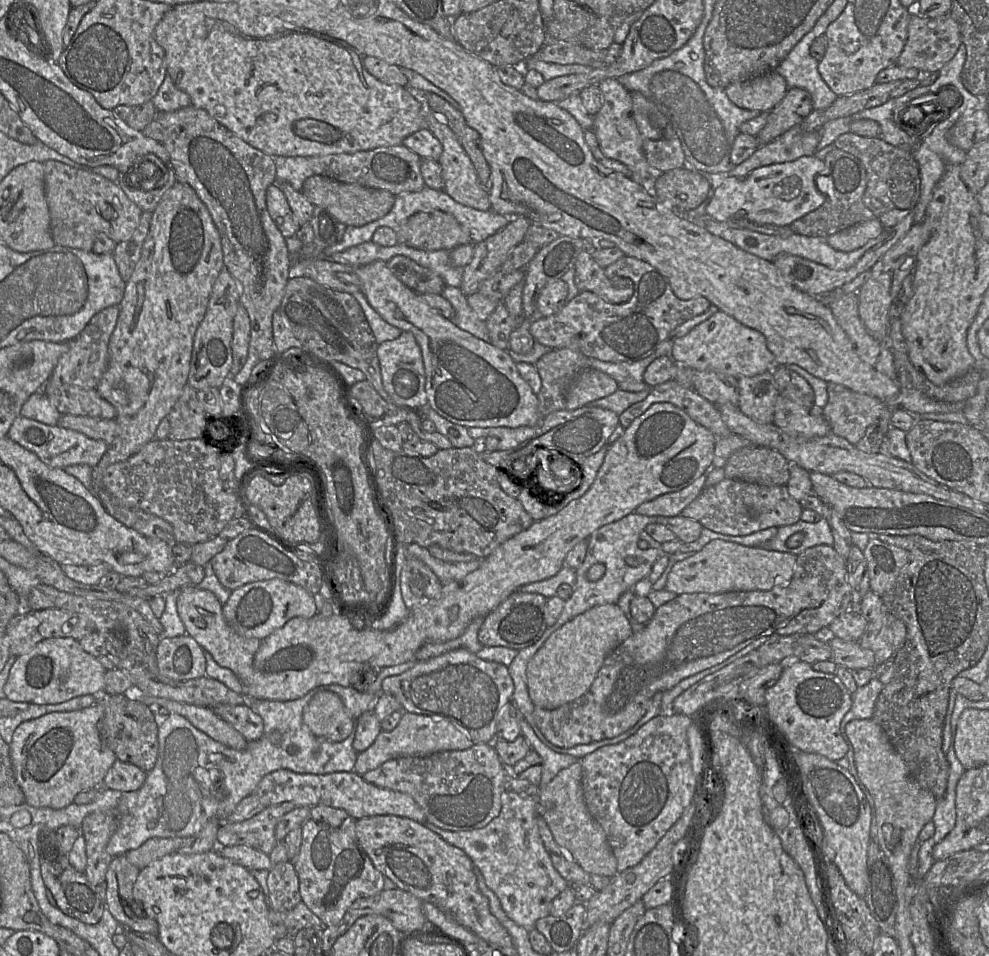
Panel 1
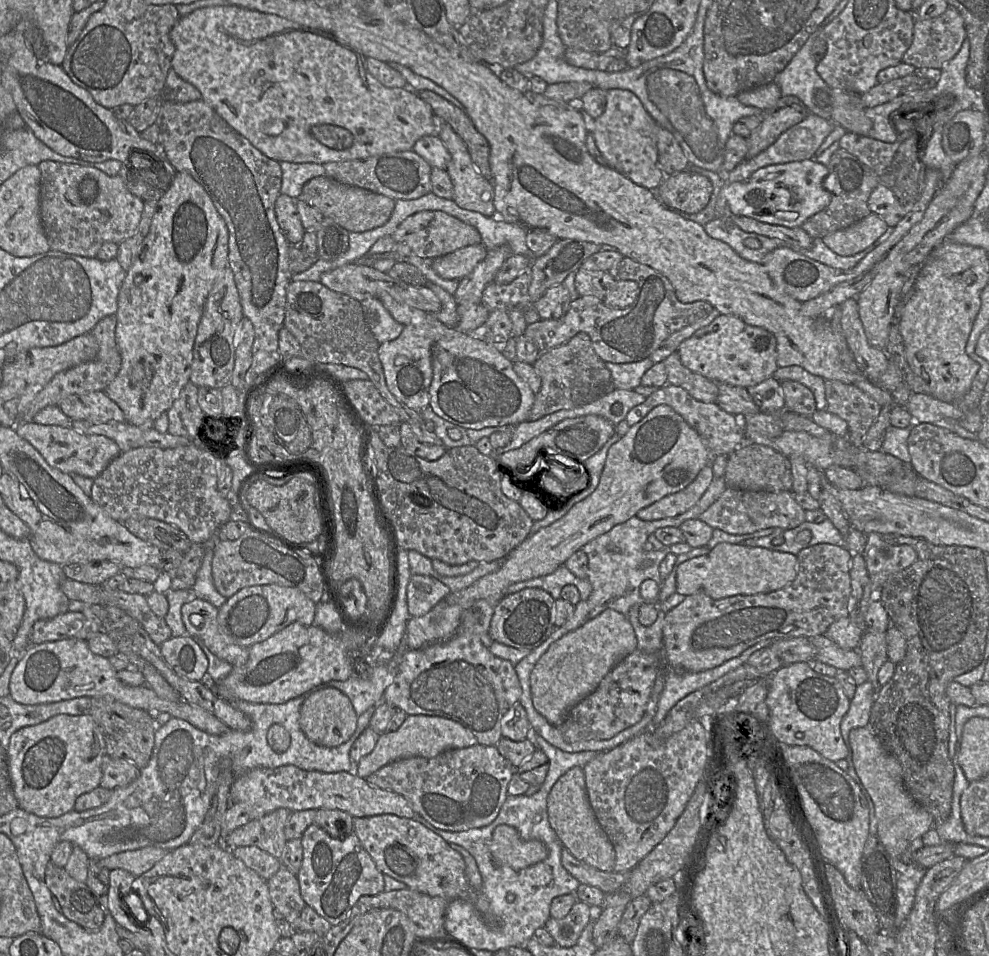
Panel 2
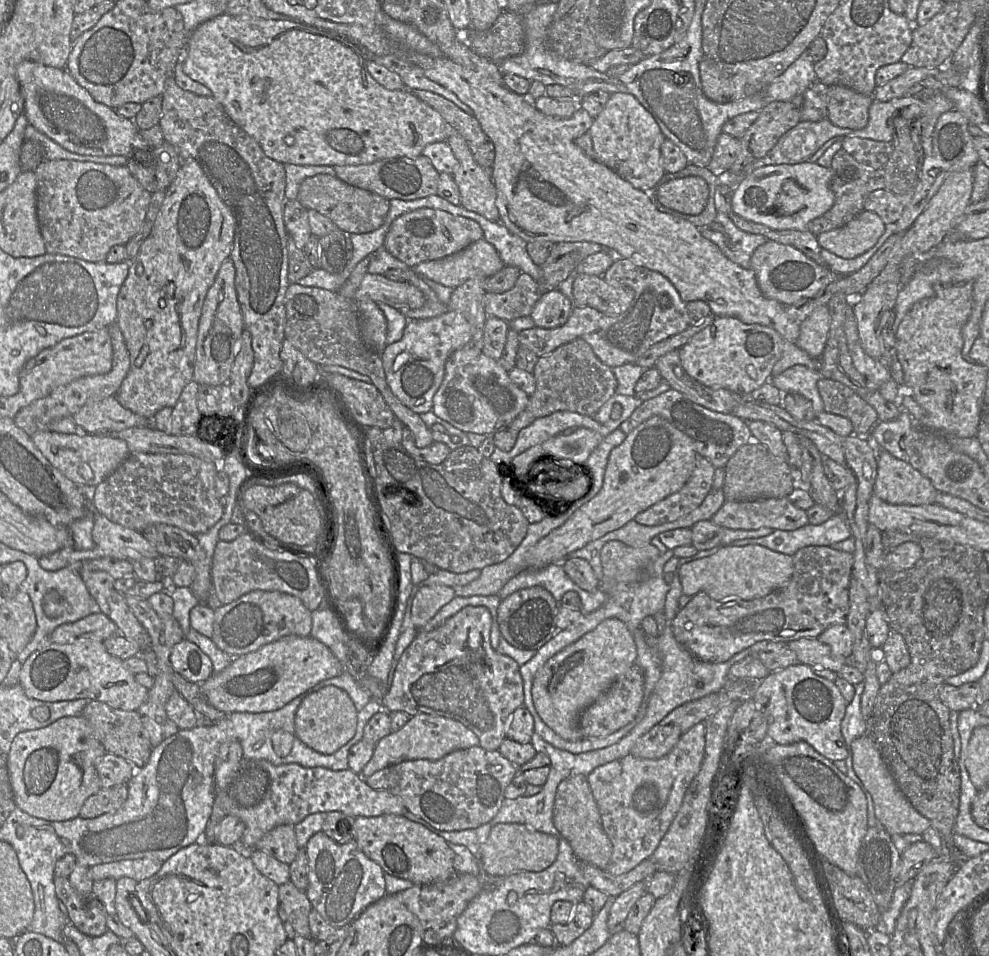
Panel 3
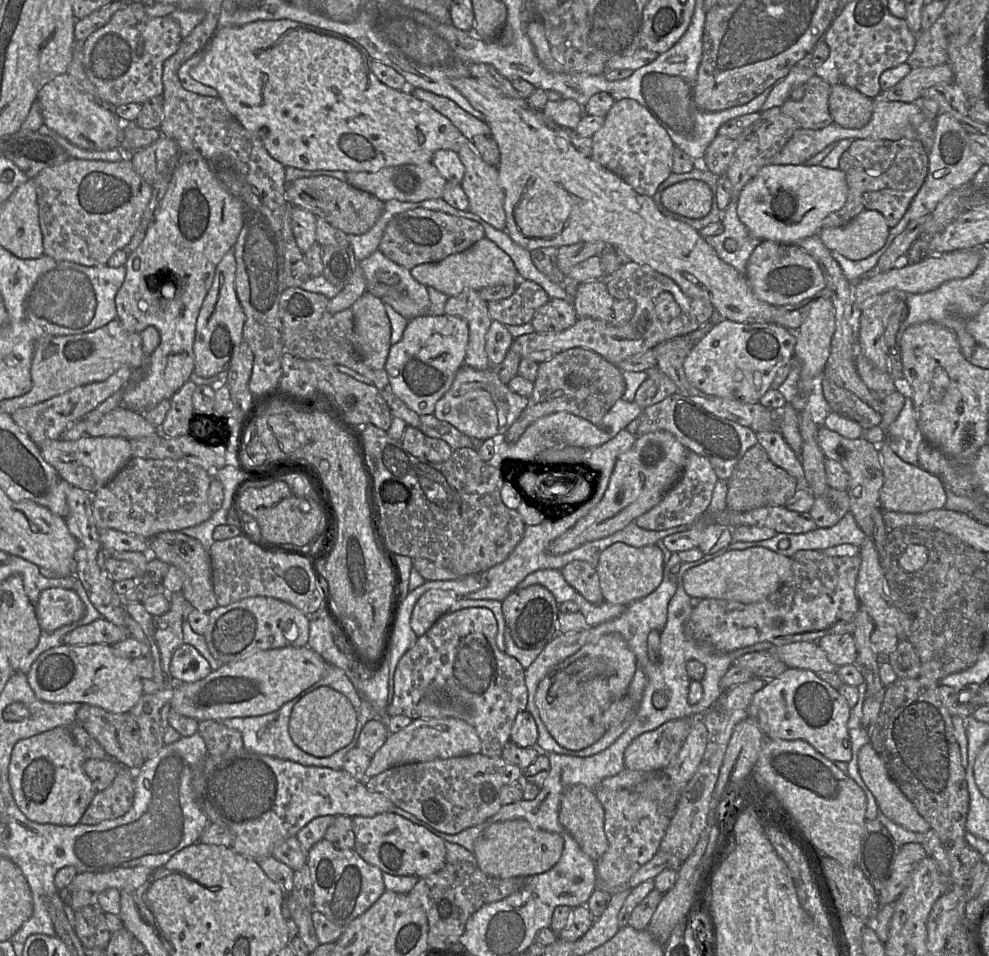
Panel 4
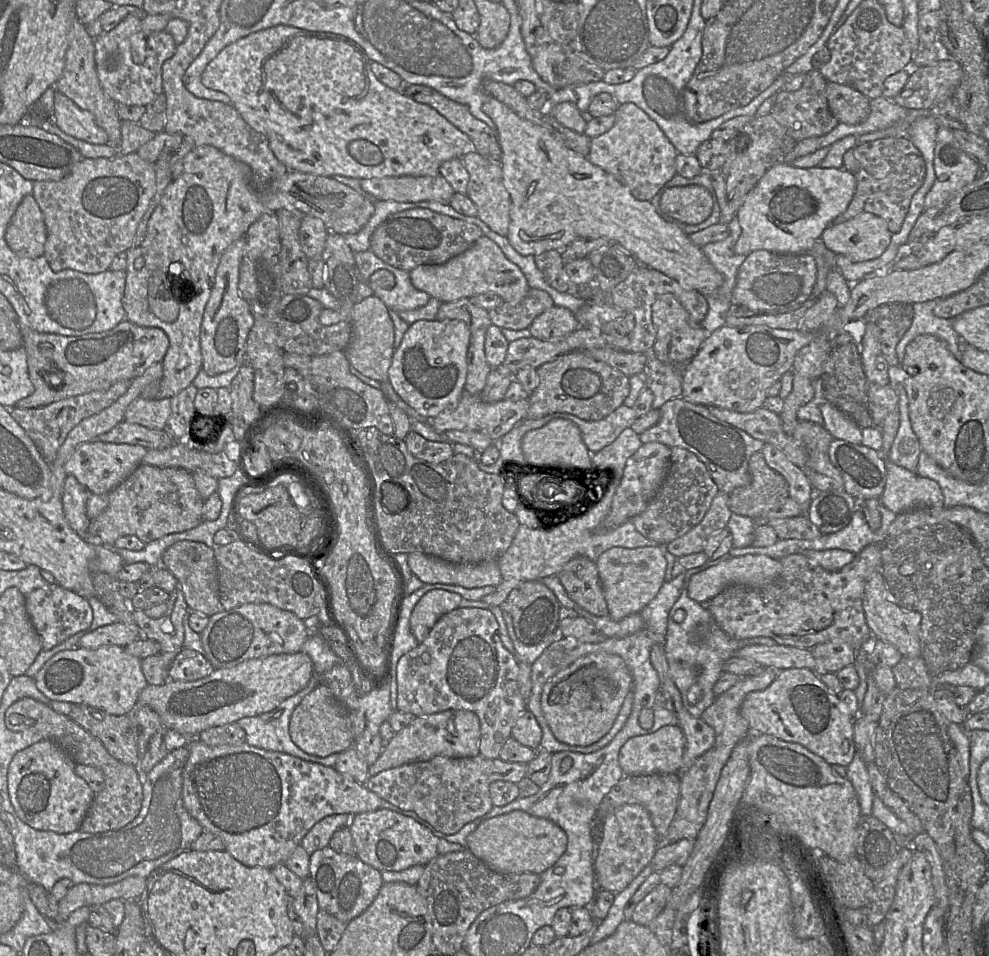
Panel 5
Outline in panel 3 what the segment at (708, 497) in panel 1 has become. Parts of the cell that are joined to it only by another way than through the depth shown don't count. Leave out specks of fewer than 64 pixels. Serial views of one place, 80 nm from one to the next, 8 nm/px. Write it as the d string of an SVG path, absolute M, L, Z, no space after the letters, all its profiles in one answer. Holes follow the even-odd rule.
M788 497L728 501L711 521L725 529L757 530L771 528L794 531L809 524L807 512L794 506Z

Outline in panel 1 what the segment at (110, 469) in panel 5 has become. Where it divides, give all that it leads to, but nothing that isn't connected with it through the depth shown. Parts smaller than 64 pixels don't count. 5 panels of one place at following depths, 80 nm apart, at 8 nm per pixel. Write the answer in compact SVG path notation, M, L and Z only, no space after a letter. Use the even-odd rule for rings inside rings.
M21 415L13 421L8 437L23 448L35 453L43 463L51 468L64 469L74 464L86 464L93 468L108 449L108 445L102 440L91 439L81 432L58 425L43 424Z

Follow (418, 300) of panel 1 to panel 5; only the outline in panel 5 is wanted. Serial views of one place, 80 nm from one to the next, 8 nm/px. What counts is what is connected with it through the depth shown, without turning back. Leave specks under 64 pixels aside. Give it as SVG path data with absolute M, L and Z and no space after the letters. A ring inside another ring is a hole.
M464 386L463 395L456 409L454 409L453 411L443 411L435 418L428 418L427 423L429 423L433 427L433 429L438 433L444 433L448 430L462 430L462 431L472 430L485 433L489 437L491 437L494 441L496 441L501 439L501 437L505 435L507 432L509 432L517 423L525 419L528 408L529 408L528 399L518 401L509 401L503 399L495 403L486 403L482 401L479 396L474 396L467 393L465 391Z

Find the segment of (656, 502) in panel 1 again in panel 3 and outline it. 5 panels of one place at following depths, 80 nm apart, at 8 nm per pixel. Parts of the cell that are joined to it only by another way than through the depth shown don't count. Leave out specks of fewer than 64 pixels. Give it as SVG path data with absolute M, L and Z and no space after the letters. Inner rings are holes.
M697 455L695 468L685 485L637 514L634 521L645 526L657 526L688 515L701 505L713 489L714 471L714 466L706 458Z

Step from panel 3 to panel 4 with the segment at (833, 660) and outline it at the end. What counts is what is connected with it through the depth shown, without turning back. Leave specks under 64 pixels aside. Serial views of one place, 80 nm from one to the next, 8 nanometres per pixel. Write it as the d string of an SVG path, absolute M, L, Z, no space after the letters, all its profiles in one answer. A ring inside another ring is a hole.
M800 641L776 646L776 655L787 668L807 669L817 672L837 672L817 642Z

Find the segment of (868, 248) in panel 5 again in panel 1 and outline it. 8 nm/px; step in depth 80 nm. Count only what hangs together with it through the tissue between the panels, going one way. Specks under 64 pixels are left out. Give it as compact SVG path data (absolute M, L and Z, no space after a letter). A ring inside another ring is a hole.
M874 218L854 224L826 238L835 250L850 252L864 246L869 240L878 237L884 231L879 219Z

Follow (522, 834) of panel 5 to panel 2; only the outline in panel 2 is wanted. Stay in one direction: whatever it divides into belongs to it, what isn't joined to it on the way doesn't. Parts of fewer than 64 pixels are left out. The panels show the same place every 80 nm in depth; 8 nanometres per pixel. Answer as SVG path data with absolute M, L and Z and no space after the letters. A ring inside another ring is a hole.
M499 825L492 833L490 851L499 866L521 870L545 860L546 846L538 840L523 840L518 831L507 825Z

